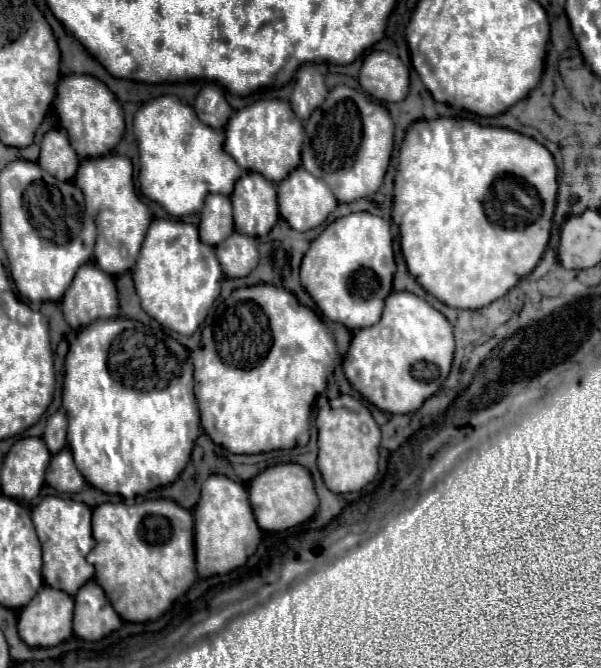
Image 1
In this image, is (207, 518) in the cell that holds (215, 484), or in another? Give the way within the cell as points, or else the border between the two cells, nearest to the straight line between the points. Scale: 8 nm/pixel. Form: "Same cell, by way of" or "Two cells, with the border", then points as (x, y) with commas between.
Same cell, by way of (206, 497)

